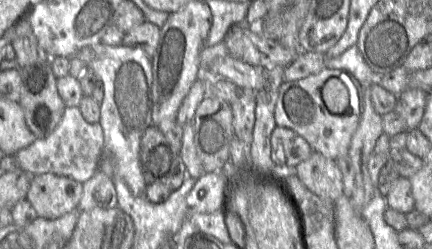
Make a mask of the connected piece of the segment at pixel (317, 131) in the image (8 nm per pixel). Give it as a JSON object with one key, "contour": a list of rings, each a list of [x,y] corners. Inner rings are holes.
{"contour":[[[324,67],[317,74],[296,81],[284,81],[281,84],[274,118],[277,126],[289,128],[303,137],[313,151],[337,160],[348,154],[351,139],[359,125],[363,109],[364,93],[357,79],[344,70]],[[330,78],[340,79],[349,90],[350,106],[343,114],[332,114],[322,101],[321,89]]]}

